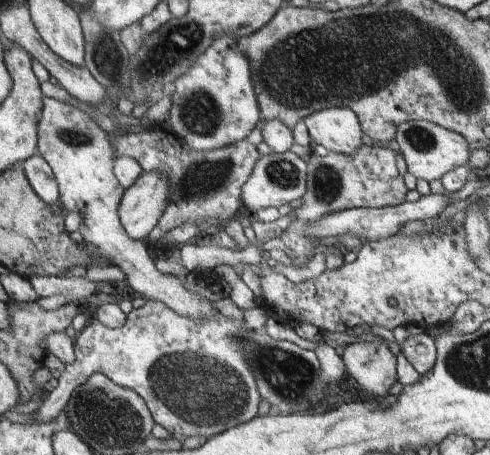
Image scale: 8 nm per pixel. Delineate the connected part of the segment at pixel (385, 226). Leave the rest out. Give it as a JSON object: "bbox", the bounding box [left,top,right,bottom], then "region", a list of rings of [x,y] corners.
{"bbox":[308,193,451,242],"region":[[[431,193],[428,196],[423,195],[417,202],[403,202],[400,205],[388,206],[383,208],[354,208],[343,209],[342,211],[333,211],[324,214],[322,219],[317,219],[308,226],[308,234],[311,237],[337,236],[345,233],[359,235],[364,242],[387,239],[396,234],[398,228],[407,221],[422,220],[437,217],[444,208],[451,203],[450,194],[436,195]]]}

